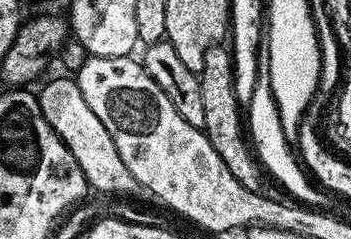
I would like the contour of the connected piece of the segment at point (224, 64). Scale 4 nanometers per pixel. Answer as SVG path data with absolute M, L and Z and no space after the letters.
M219 43L208 47L204 51L204 67L198 74L200 96L204 102L204 127L202 132L212 143L216 155L224 159L224 167L236 175L236 179L244 186L255 191L261 190L262 181L258 178L260 165L248 144L247 134L244 132L244 113L238 110L239 90L234 88L234 58L229 48Z

